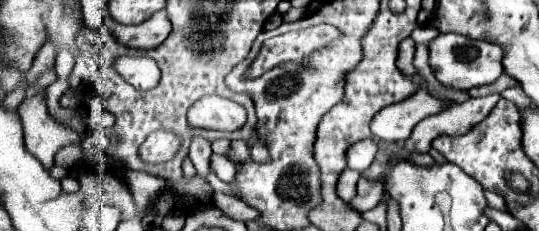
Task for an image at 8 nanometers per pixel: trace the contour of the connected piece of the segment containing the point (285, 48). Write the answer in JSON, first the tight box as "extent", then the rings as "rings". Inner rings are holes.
{"extent":[245,24,341,78],"rings":[[[319,24],[319,26],[307,28],[307,30],[287,32],[287,34],[269,38],[263,42],[259,54],[255,56],[255,62],[251,62],[245,76],[259,78],[261,74],[265,74],[283,62],[293,61],[301,64],[315,50],[325,48],[329,42],[333,42],[339,36],[341,36],[341,32],[335,30],[333,26]]]}

